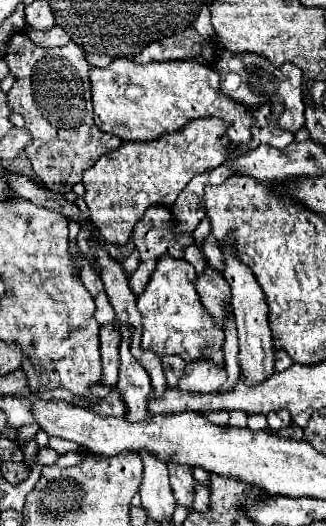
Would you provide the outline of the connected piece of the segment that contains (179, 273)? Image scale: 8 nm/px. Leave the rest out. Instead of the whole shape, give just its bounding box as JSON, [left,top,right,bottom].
[137,255,225,367]

